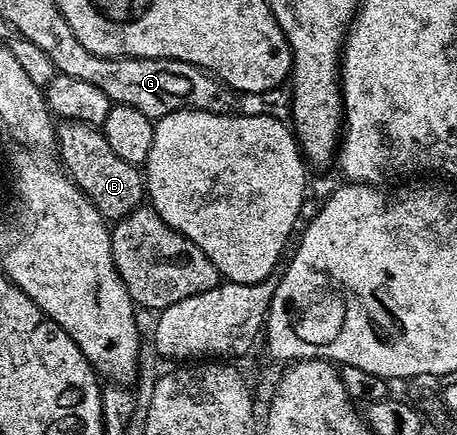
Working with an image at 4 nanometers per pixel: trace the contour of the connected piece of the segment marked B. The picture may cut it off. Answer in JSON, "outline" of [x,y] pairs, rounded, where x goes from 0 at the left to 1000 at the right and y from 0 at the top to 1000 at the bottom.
{"outline":[[[133,278],[123,292],[123,333],[129,366],[151,409],[214,478],[230,506],[260,506],[284,497],[317,462],[317,414],[304,379],[267,368],[241,340],[225,297],[186,280]]]}

